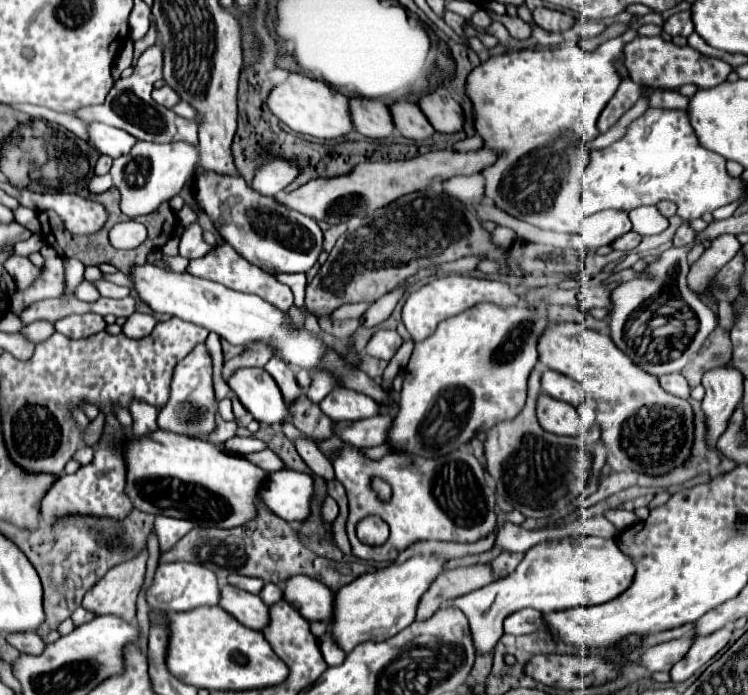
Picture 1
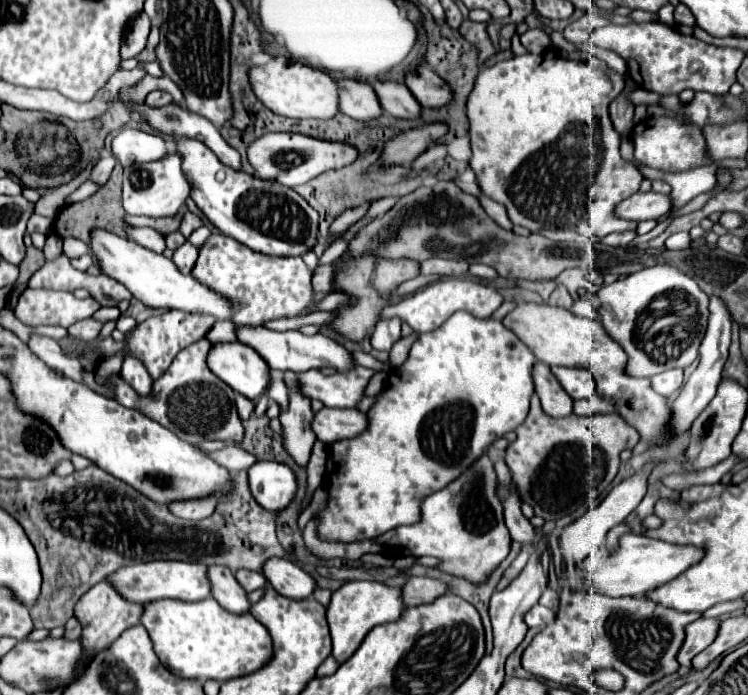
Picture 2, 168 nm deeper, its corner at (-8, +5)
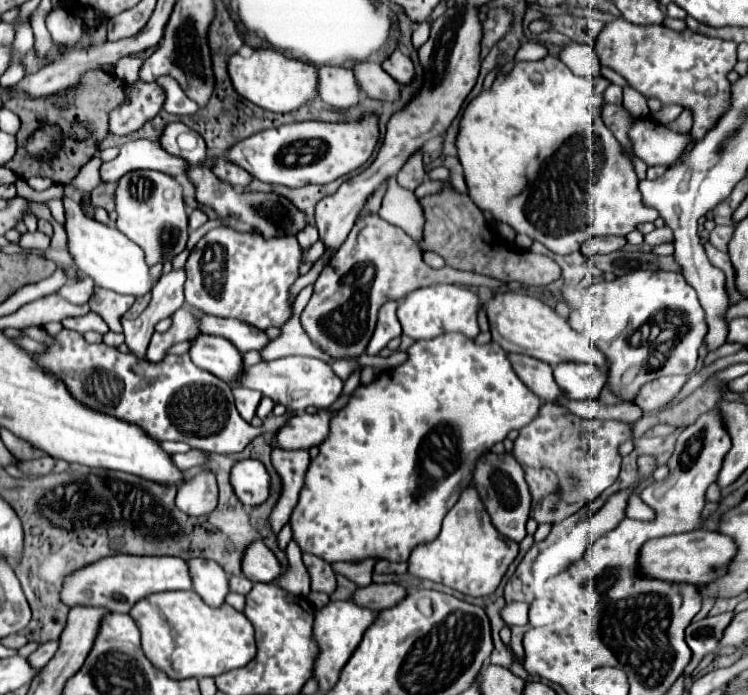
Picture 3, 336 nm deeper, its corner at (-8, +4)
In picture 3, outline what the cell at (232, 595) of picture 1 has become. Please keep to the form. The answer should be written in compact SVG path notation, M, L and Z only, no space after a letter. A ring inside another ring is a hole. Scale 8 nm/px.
M191 559L187 563L191 567L191 579L195 583L193 591L201 595L203 601L211 607L225 605L225 599L229 595L229 577L225 575L223 567L207 559Z

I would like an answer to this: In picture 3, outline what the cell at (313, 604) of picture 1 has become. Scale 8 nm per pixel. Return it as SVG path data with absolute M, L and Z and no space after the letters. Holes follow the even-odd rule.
M255 541L243 557L243 575L253 583L275 583L283 575L283 567L263 541Z

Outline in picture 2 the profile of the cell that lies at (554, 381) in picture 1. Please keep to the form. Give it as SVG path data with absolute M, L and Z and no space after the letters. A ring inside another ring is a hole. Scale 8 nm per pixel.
M553 366L551 370L557 376L557 380L561 382L561 386L565 388L565 392L573 400L591 398L597 392L595 378L593 378L593 374L589 370L583 370L583 368L563 368L563 366Z

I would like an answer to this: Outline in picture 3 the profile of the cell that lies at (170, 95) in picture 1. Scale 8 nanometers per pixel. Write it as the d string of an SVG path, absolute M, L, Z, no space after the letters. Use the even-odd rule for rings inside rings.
M137 81L133 83L135 91L131 91L131 99L125 101L111 113L111 133L127 135L137 131L145 121L153 119L165 103L165 91L157 83Z

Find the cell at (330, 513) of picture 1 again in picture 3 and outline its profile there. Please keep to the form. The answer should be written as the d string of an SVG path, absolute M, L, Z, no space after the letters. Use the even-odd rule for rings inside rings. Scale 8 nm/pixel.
M289 541L289 545L287 545L287 559L289 559L289 567L285 569L287 575L283 575L283 579L277 579L275 583L295 595L303 595L303 597L309 595L309 591L311 591L309 575L301 561L301 549L295 541Z

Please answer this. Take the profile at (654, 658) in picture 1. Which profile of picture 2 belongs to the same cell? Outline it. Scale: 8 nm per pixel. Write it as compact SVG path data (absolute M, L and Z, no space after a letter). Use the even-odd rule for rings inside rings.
M705 616L687 624L687 640L683 642L683 648L677 654L681 666L691 666L693 656L703 652L717 638L719 624L721 624L719 618L705 618Z

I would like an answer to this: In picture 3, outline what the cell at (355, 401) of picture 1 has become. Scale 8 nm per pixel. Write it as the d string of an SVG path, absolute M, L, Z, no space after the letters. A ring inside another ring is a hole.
M281 357L275 361L265 361L253 367L247 367L247 375L243 383L235 383L239 387L249 387L261 391L265 397L271 397L275 403L285 405L289 411L303 411L309 405L317 409L329 409L343 393L345 381L337 377L329 363L313 359L313 357Z

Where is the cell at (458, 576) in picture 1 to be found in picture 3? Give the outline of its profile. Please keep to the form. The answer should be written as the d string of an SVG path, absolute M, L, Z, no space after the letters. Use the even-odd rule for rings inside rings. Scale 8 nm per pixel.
M371 583L369 587L357 589L353 599L355 603L363 603L365 607L375 607L377 611L381 611L381 609L389 609L401 603L407 597L407 593L409 591L397 583L387 583L387 585Z

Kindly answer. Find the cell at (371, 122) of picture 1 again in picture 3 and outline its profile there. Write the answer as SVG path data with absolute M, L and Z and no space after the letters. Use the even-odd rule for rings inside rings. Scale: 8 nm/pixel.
M319 67L319 99L335 109L355 107L363 95L351 69Z

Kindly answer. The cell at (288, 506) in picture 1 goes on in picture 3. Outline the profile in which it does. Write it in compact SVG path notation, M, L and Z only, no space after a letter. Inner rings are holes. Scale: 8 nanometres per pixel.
M245 459L235 463L231 471L231 485L245 507L257 507L269 499L271 477L263 463L257 459Z

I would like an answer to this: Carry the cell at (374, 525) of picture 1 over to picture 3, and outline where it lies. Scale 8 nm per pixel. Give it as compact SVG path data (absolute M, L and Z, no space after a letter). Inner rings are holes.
M443 333L435 339L415 341L409 347L407 355L409 357L405 363L397 365L391 371L381 373L369 385L359 385L357 391L351 395L347 407L337 411L337 415L331 423L331 435L319 445L319 455L311 461L299 503L289 519L291 527L293 527L293 539L299 543L301 551L311 551L311 553L319 555L321 559L327 559L329 563L363 561L367 557L379 557L379 559L389 559L389 561L407 561L411 547L415 547L415 543L425 543L425 541L435 539L435 535L439 535L441 521L443 521L445 513L455 505L463 487L467 487L469 481L473 479L475 463L485 453L489 453L495 443L503 441L511 429L517 429L517 431L523 429L537 415L539 407L543 405L543 399L539 399L535 393L531 393L523 385L523 381L515 375L507 351L503 347L499 347L499 343L495 343L495 341L479 345L479 343L475 343L475 339L471 339L467 335Z

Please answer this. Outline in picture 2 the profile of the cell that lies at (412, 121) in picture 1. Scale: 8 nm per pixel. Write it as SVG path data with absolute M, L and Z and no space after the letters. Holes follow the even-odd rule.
M375 80L371 86L375 94L379 94L385 114L395 118L417 118L421 114L419 102L403 82Z

